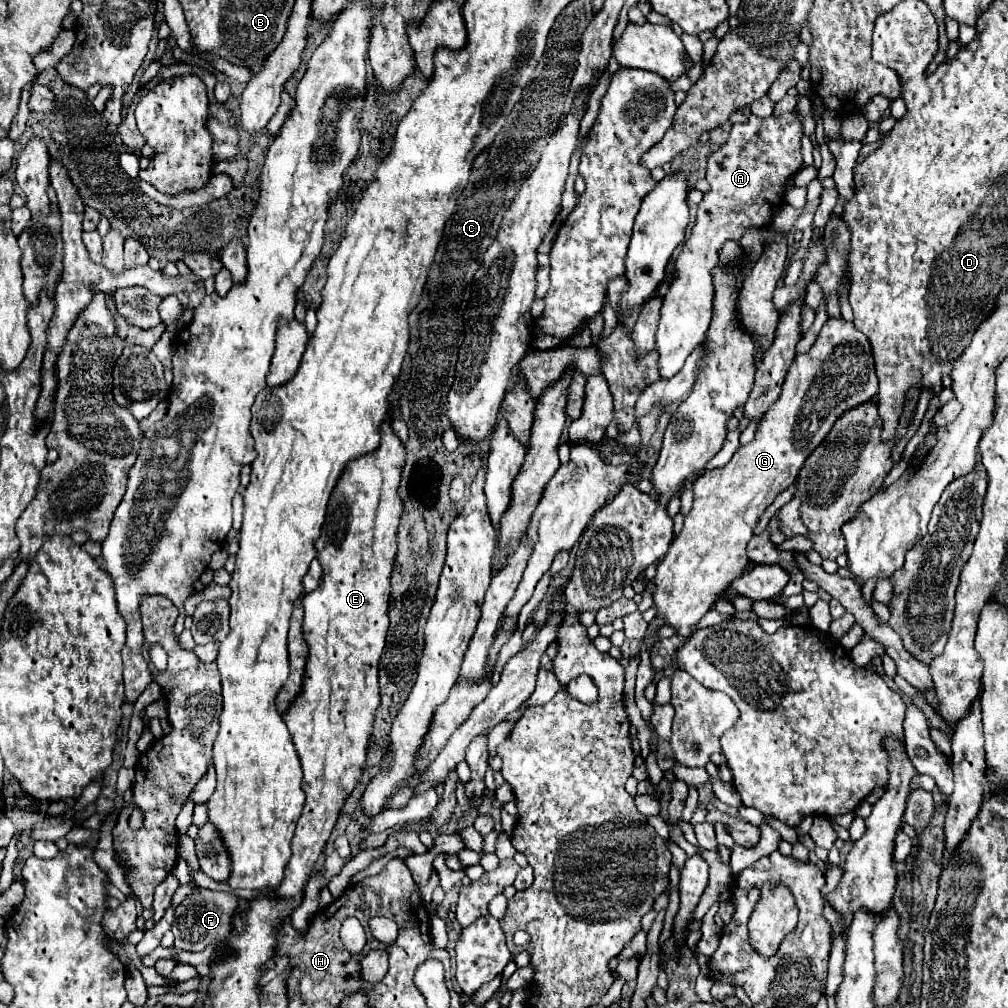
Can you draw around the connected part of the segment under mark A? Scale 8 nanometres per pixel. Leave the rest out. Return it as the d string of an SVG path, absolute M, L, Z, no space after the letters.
M793 113L783 117L755 117L747 123L735 123L727 141L719 151L711 153L707 161L707 181L711 183L699 209L697 221L683 251L675 263L675 279L665 295L661 321L657 331L659 375L661 379L673 377L693 353L695 347L705 343L705 333L713 317L713 277L711 271L719 263L719 249L725 241L739 241L749 227L769 227L773 215L781 211L783 187L793 171L803 163L801 157L801 123Z

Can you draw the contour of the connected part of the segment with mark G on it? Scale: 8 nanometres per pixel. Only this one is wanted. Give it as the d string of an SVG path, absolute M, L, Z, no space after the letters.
M831 317L811 349L797 353L781 397L763 415L753 441L739 447L725 467L711 469L693 483L693 507L653 577L657 617L671 625L675 635L689 639L703 615L725 595L731 581L749 569L745 549L755 525L775 497L795 481L799 465L823 441L835 417L863 401L871 401L875 393L877 375L869 339L843 317Z

